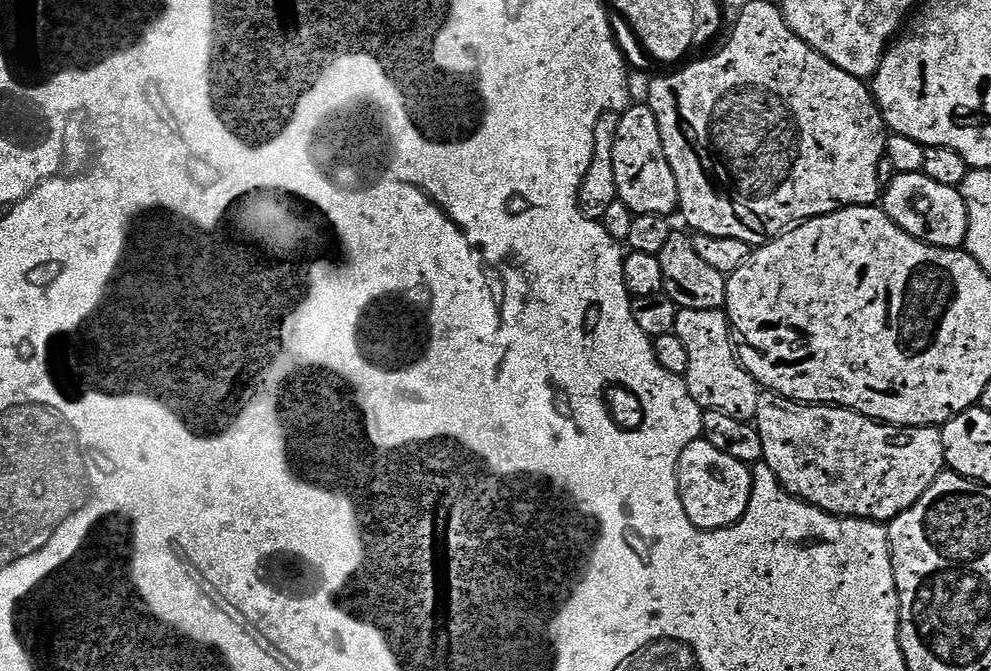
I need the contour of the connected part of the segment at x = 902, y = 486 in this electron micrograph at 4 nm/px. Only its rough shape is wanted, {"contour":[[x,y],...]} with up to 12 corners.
{"contour":[[761,391],[763,463],[808,504],[891,522],[941,429]]}

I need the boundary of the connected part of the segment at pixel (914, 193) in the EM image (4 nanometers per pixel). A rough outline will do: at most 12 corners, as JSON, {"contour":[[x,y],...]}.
{"contour":[[923,172],[896,174],[882,207],[906,234],[960,248],[959,188]]}

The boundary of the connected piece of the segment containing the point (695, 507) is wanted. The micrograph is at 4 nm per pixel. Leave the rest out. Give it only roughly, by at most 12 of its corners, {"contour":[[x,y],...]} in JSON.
{"contour":[[701,438],[676,477],[694,526],[713,532],[746,514],[753,469]]}

